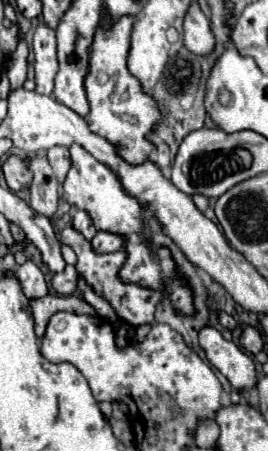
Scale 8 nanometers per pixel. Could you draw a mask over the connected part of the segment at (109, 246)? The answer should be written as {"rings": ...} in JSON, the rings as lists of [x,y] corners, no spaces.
{"rings":[[[98,231],[96,237],[90,243],[92,243],[92,249],[96,253],[112,253],[112,251],[120,251],[122,249],[124,239],[120,235],[114,235],[114,233]]]}

